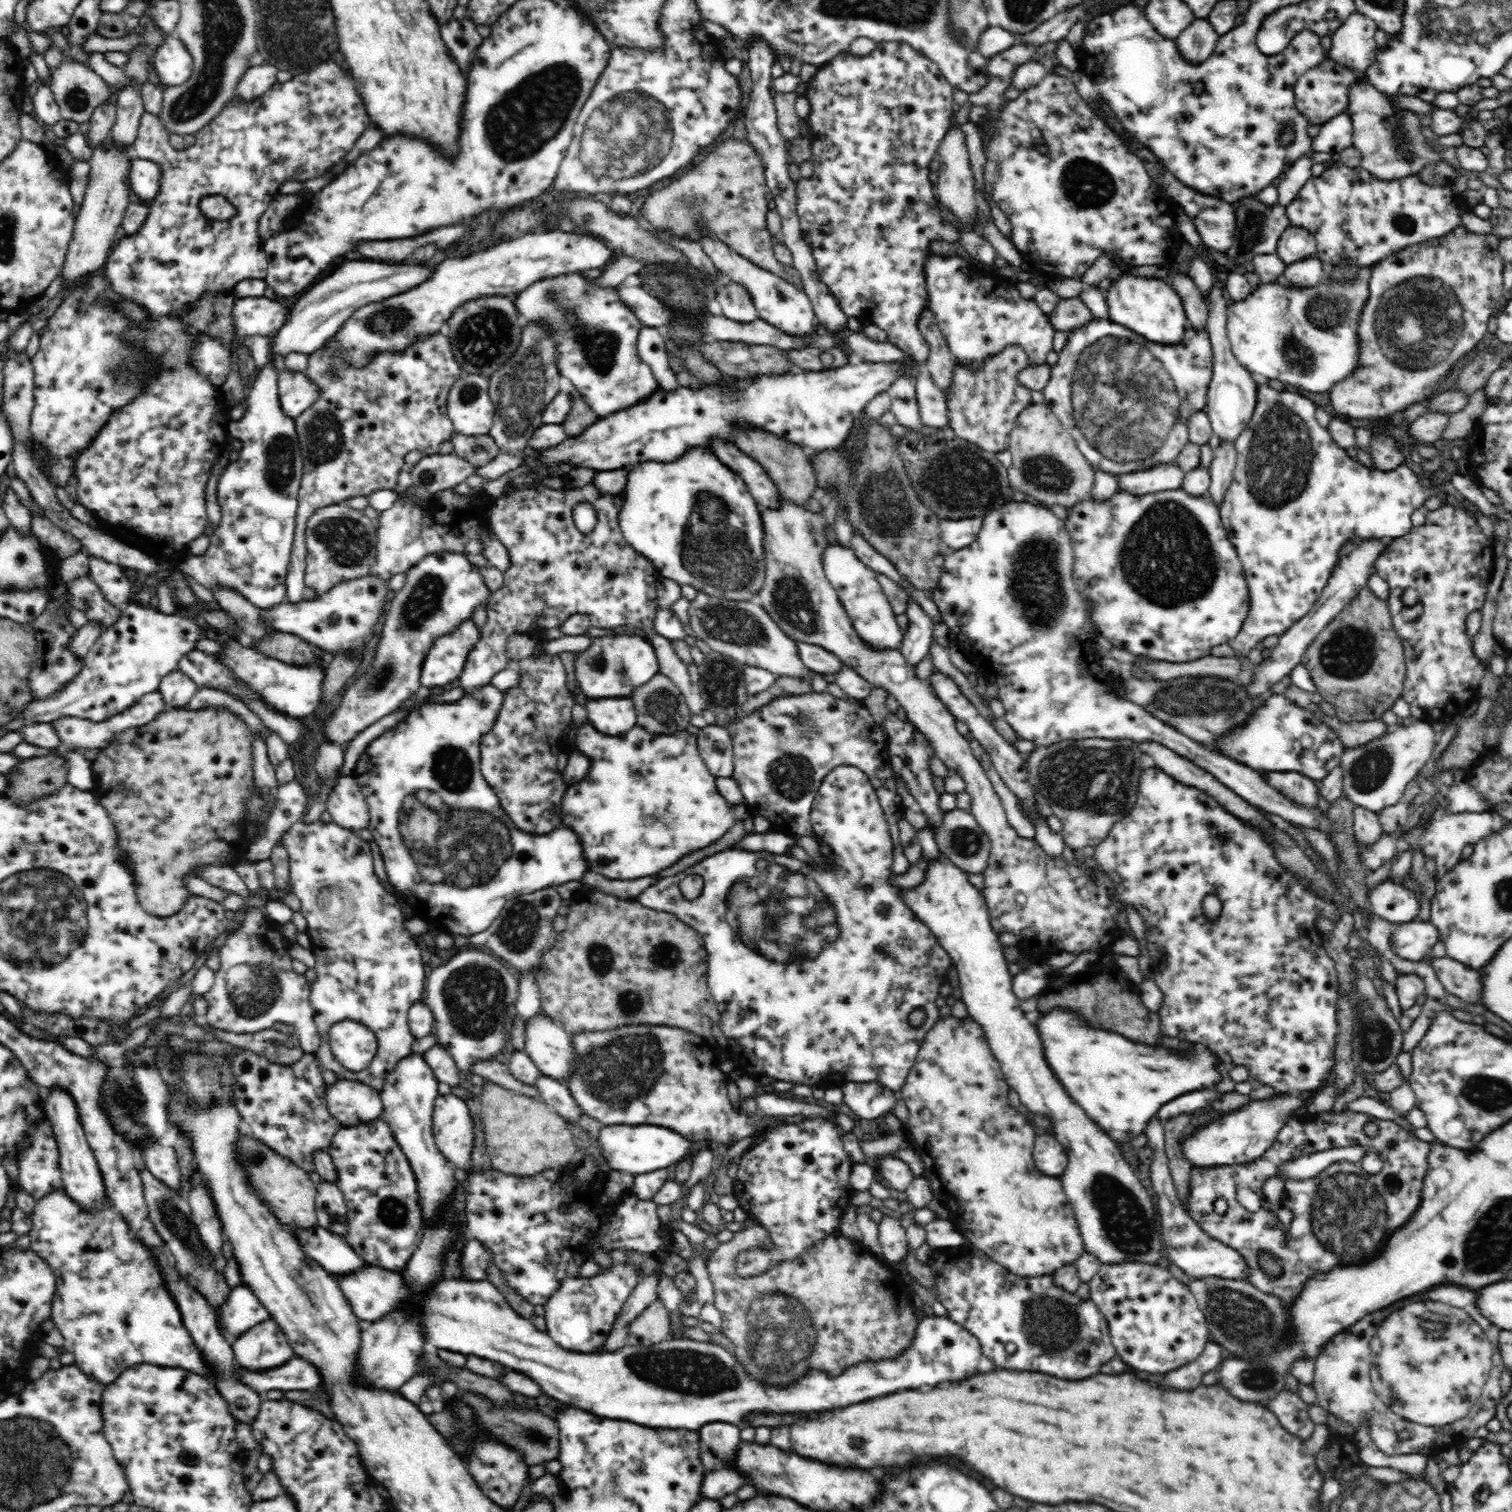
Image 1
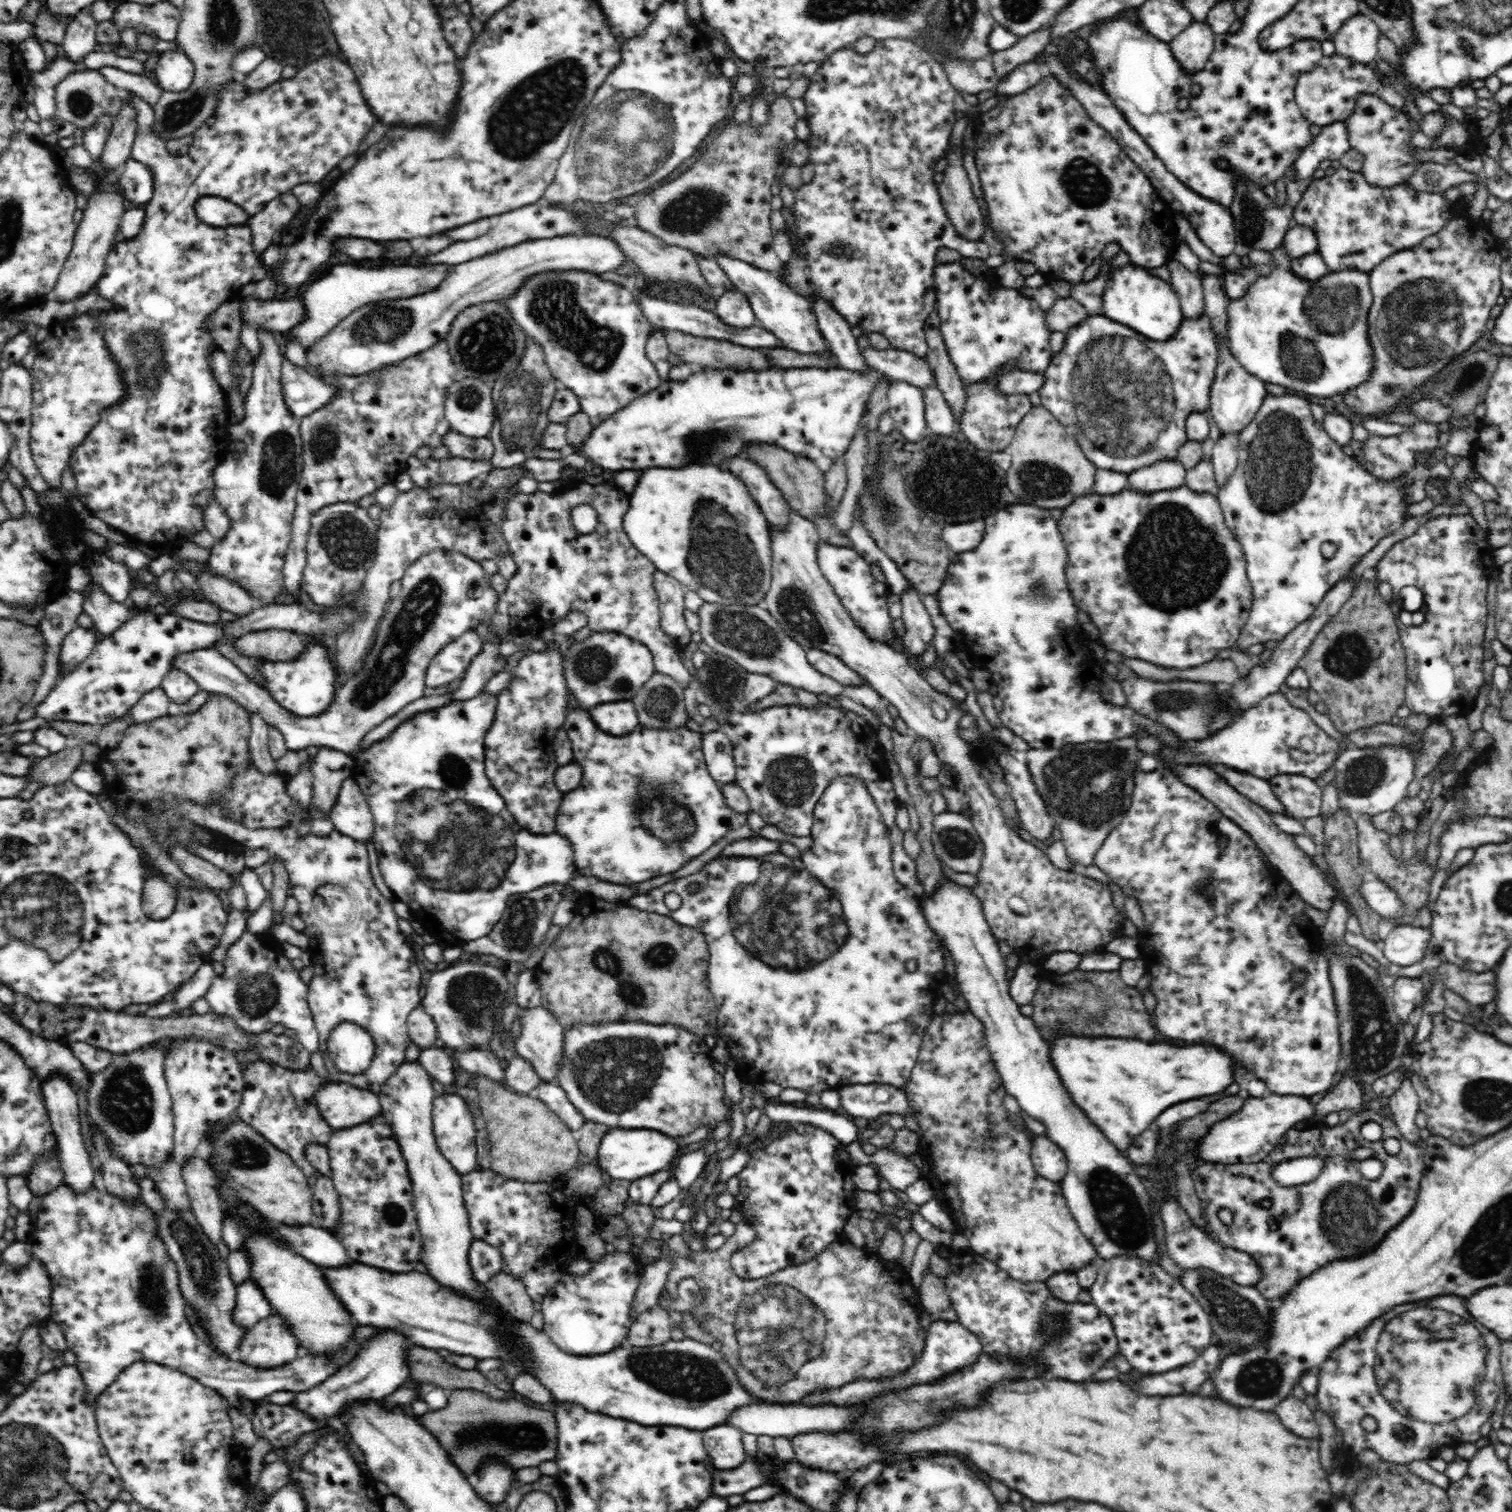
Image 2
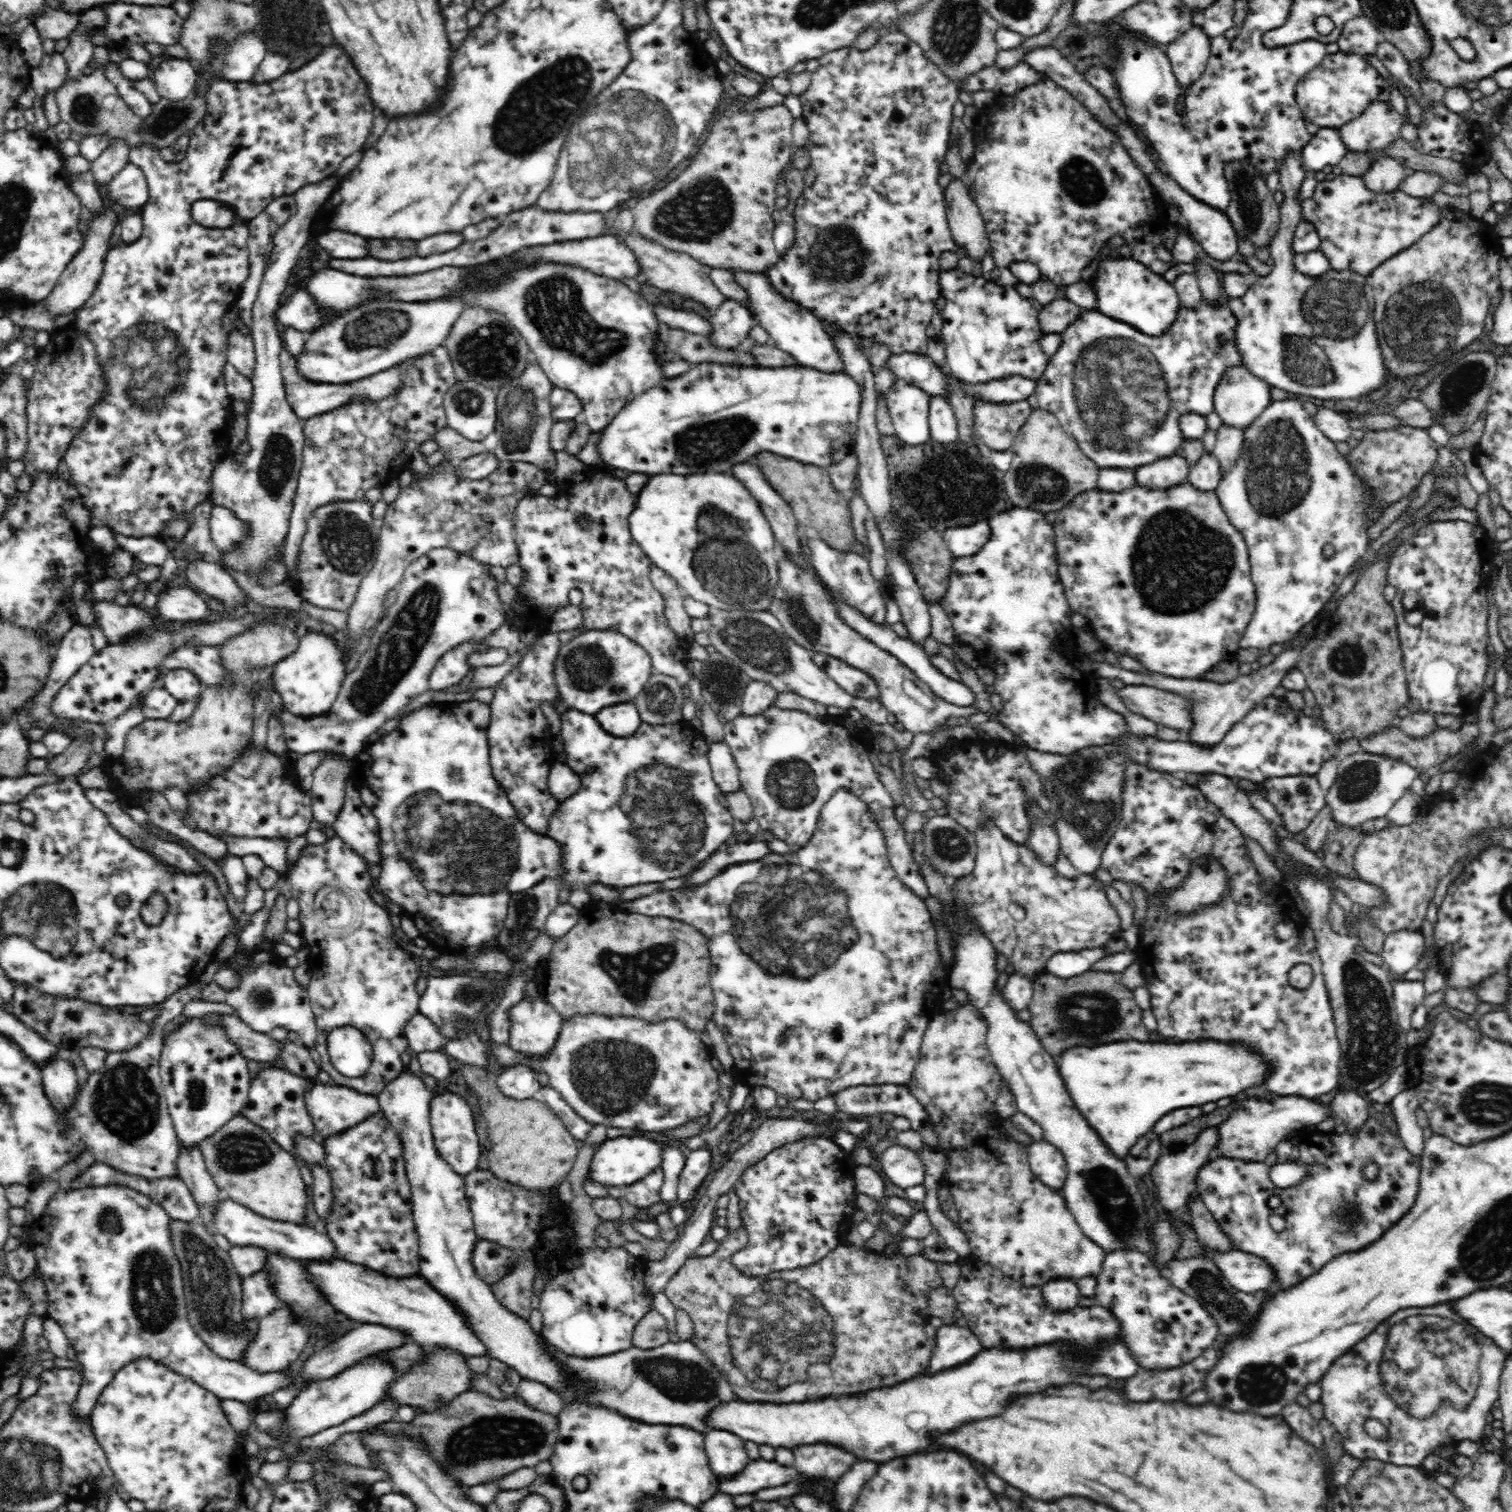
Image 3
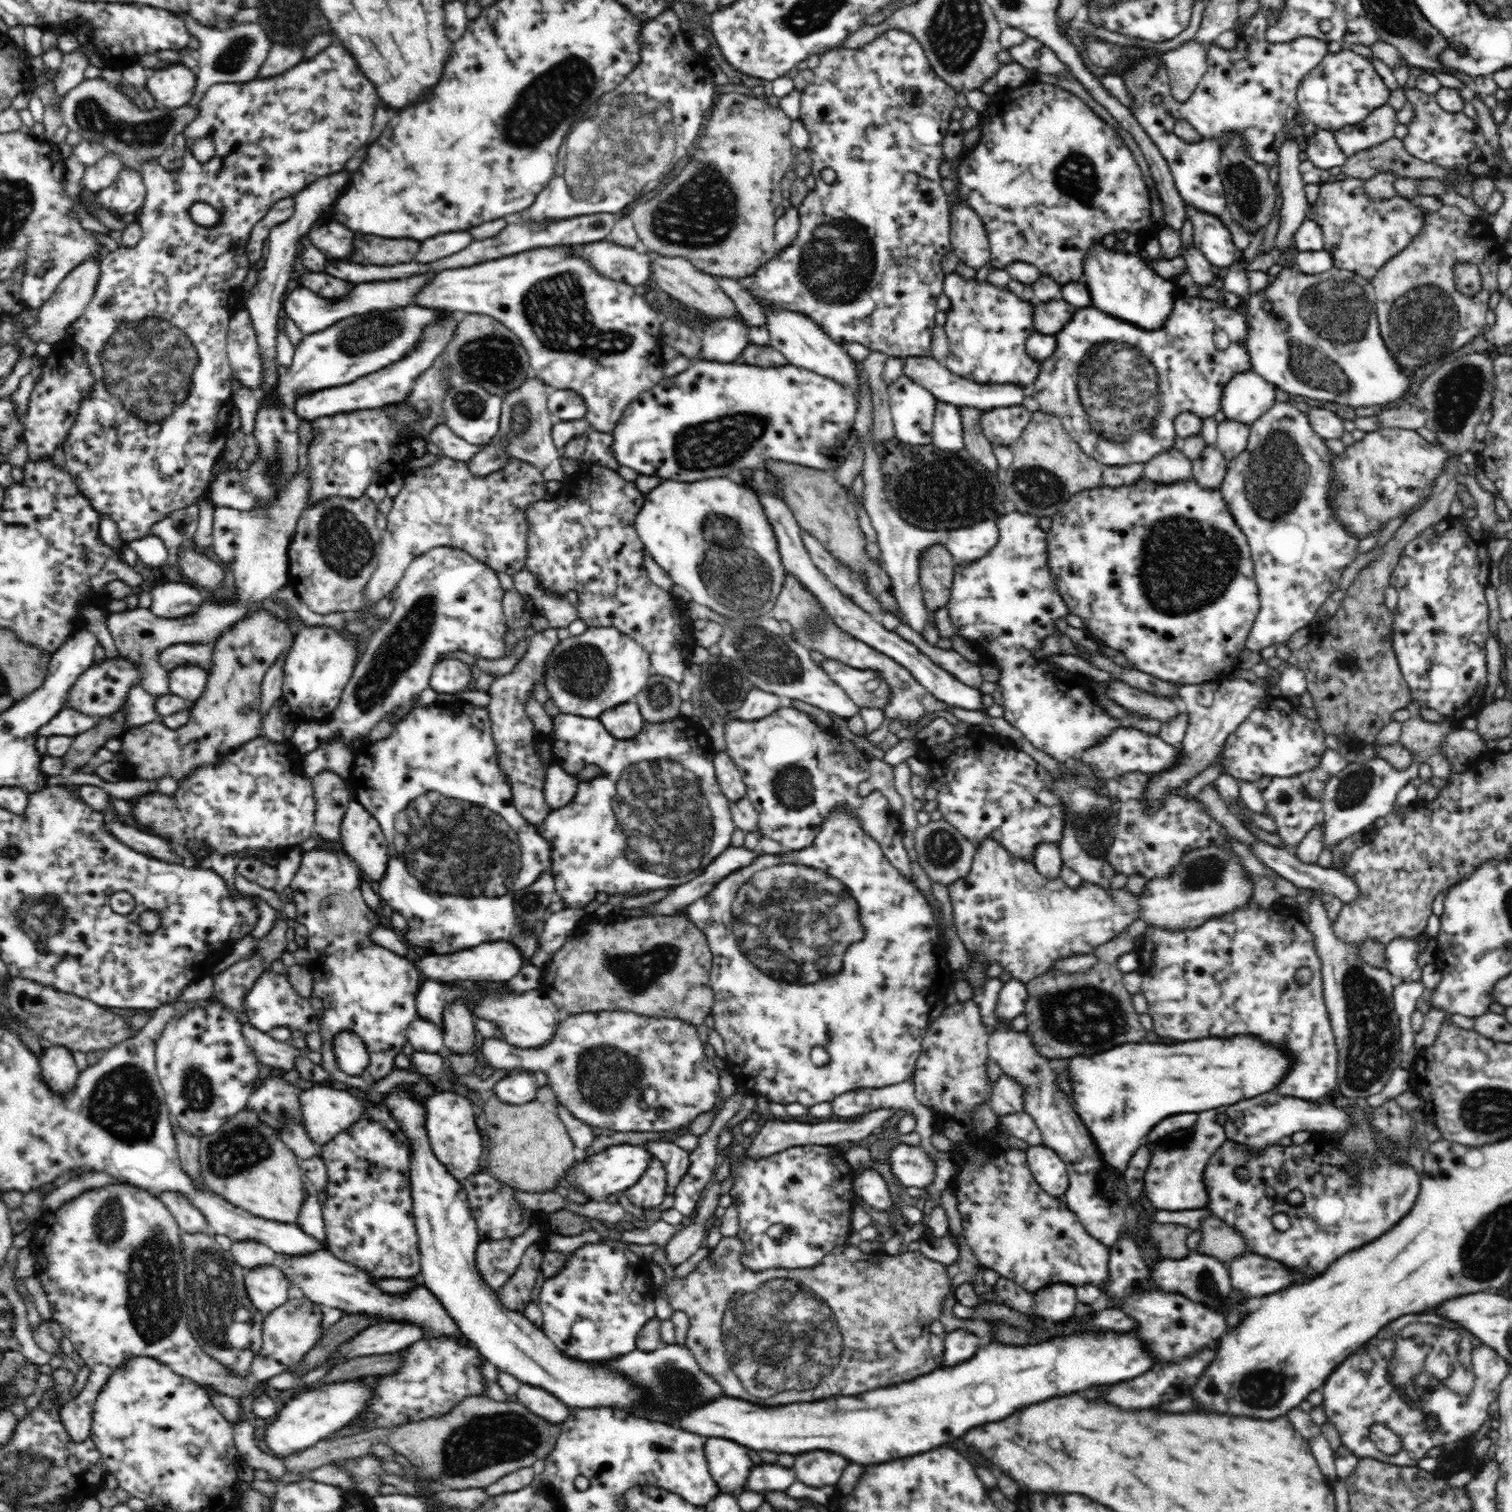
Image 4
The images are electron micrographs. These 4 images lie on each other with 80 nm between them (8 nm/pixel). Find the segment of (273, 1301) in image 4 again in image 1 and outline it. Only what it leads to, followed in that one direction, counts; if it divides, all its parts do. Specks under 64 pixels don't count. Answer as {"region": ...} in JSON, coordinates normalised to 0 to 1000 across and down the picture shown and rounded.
{"region":[[[160,849],[153,853],[150,860],[147,864],[147,872],[146,870],[144,872],[146,880],[148,878],[149,881],[159,884],[159,881],[163,881],[178,872],[177,868],[171,862],[170,857]]]}

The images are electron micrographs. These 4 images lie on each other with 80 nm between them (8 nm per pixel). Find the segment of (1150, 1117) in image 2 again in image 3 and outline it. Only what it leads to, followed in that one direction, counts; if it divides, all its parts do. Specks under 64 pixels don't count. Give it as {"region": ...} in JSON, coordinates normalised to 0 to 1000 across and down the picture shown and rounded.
{"region":[[[800,687],[784,690],[746,688],[725,693],[713,692],[702,697],[701,710],[705,714],[711,732],[732,759],[743,767],[753,753],[763,747],[763,743],[772,735],[816,726],[819,722],[824,722],[824,720],[836,717],[833,701],[828,701],[828,698],[820,696],[820,693],[815,696],[812,690],[804,690]]]}

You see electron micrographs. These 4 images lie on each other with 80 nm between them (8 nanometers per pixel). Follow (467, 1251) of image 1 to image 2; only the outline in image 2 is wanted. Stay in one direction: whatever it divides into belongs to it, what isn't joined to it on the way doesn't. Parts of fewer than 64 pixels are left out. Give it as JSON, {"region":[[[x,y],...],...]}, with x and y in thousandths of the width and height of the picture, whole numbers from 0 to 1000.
{"region":[[[315,819],[310,827],[310,835],[313,845],[319,849],[321,849],[326,843],[335,841],[331,827]]]}

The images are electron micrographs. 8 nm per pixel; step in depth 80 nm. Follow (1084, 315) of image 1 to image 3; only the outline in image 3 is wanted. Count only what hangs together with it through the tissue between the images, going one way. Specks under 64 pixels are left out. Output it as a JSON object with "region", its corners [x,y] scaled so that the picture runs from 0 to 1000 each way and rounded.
{"region":[[[702,196],[690,202],[687,208],[688,218],[691,221],[702,220],[716,209],[718,205],[709,199]]]}

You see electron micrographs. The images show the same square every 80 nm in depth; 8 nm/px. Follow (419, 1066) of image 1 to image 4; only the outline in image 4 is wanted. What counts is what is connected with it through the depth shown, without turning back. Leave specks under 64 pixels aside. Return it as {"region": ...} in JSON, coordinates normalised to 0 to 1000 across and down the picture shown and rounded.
{"region":[[[266,717],[255,722],[251,730],[258,734],[259,739],[263,741],[269,752],[271,753],[271,784],[273,795],[274,812],[277,819],[278,839],[277,846],[280,851],[288,857],[294,863],[295,868],[300,872],[306,883],[314,890],[320,899],[324,900],[330,906],[339,909],[345,915],[351,915],[364,921],[370,925],[374,931],[378,931],[409,931],[415,933],[419,930],[427,930],[429,923],[425,917],[418,915],[415,911],[407,909],[405,905],[398,905],[389,901],[381,901],[377,897],[372,895],[362,886],[358,878],[354,878],[344,868],[340,868],[332,863],[327,854],[319,847],[315,839],[315,827],[317,820],[315,806],[312,803],[308,788],[305,781],[302,780],[296,772],[287,765],[283,754],[281,744],[281,729],[276,729],[270,719],[272,717]]]}

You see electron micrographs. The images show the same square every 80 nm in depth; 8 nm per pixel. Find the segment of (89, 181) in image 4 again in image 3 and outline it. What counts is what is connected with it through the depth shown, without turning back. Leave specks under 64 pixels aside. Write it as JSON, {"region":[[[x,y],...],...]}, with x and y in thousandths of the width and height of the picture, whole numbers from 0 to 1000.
{"region":[[[73,93],[71,98],[61,106],[60,115],[67,126],[85,108],[85,99],[81,93]]]}

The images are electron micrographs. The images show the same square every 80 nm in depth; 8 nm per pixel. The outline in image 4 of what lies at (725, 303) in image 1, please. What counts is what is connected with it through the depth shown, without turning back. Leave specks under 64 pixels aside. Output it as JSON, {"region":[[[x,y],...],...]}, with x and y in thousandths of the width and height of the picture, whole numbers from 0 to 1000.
{"region":[[[491,209],[474,210],[464,220],[464,237],[475,240],[486,240],[496,228],[495,216]]]}

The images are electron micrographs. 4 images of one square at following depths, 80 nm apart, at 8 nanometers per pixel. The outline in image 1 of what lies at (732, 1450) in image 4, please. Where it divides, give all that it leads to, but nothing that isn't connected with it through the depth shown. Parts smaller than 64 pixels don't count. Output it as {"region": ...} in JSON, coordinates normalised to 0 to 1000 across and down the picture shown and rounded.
{"region":[[[472,940],[463,944],[463,951],[466,952],[466,955],[468,955],[468,959],[473,963],[481,963],[481,960],[484,960],[484,958],[489,955],[489,946],[484,942]]]}

